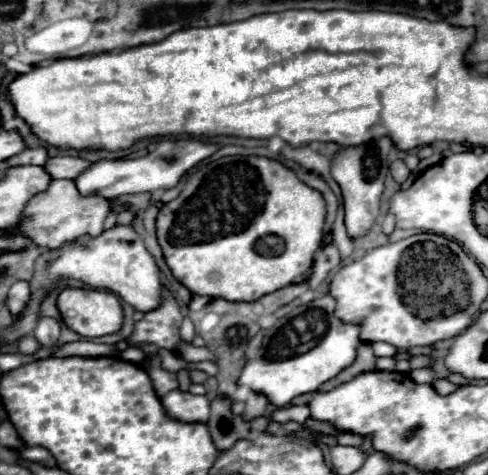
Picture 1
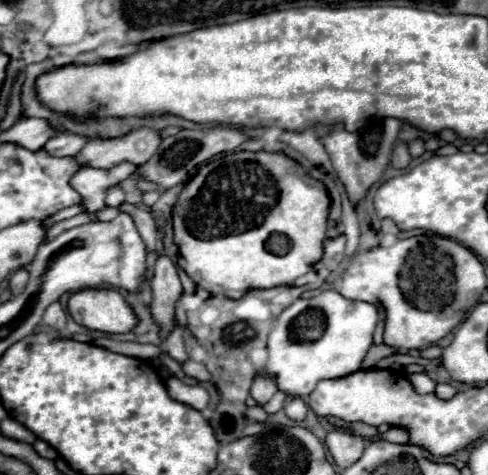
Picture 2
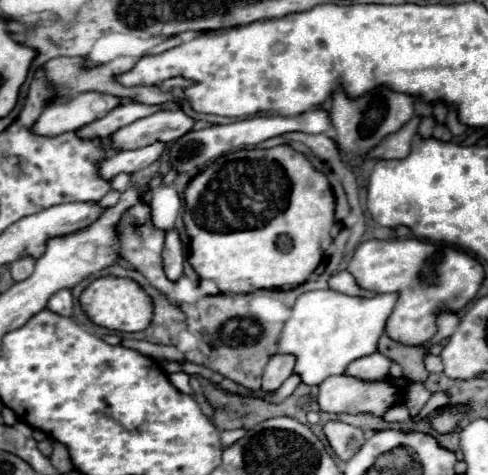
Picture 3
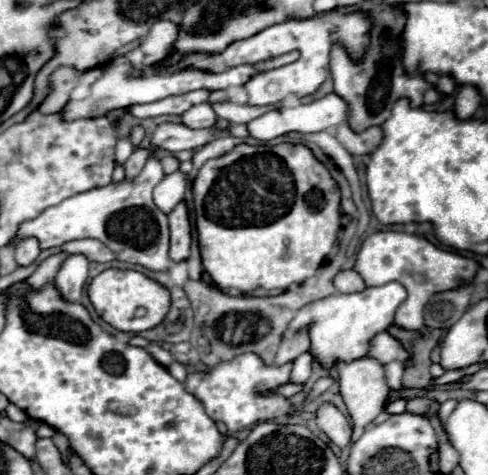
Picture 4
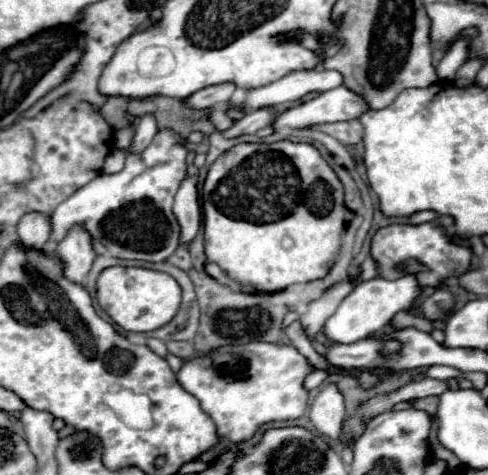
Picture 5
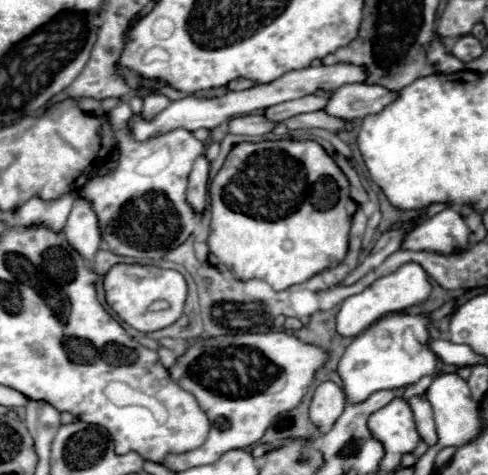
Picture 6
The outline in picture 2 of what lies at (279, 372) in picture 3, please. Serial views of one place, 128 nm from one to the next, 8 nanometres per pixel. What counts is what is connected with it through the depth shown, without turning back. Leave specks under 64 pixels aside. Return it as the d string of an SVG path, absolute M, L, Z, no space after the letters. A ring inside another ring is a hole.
M258 374L256 376L256 380L254 380L254 384L252 384L252 396L254 396L254 400L258 402L258 404L266 404L274 394L276 394L276 390L278 390L278 386L276 386L276 378L274 376L270 376L270 374Z

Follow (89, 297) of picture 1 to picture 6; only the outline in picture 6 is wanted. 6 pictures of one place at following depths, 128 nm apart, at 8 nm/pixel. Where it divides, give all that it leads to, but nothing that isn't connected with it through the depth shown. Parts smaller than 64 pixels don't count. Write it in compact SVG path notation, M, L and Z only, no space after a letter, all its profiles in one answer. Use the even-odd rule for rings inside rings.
M116 264L104 278L106 302L132 328L140 332L156 332L174 324L184 310L186 280L178 270L164 270L140 264Z

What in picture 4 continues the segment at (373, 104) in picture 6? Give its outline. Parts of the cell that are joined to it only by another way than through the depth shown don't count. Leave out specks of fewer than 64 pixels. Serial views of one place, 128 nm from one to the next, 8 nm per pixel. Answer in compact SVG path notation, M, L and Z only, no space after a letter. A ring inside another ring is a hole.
M332 92L332 94L326 94L324 98L318 98L308 104L300 104L296 108L272 110L272 112L248 122L248 130L250 130L250 136L256 140L272 140L272 138L288 134L288 132L322 132L322 130L328 130L330 126L338 126L346 120L348 120L348 104L344 98L340 98L338 94Z

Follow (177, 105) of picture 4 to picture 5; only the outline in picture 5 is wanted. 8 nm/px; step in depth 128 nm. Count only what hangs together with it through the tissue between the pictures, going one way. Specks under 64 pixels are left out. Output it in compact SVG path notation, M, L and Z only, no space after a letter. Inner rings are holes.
M226 82L226 84L216 84L216 86L208 86L200 92L194 92L192 96L188 96L188 106L190 108L210 108L216 104L226 104L234 92L234 84Z

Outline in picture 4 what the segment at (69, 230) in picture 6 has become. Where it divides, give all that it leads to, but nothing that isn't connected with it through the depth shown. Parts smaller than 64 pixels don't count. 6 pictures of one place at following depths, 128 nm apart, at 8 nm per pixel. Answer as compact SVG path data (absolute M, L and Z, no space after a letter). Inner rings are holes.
M68 254L56 274L56 288L60 288L60 292L64 292L66 300L78 302L82 296L82 286L88 278L88 258L84 254Z

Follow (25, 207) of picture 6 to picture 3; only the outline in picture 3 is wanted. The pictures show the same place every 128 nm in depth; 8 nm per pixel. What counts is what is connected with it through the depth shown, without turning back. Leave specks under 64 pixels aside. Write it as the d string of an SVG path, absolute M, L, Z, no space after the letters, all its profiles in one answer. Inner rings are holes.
M24 256L24 258L16 260L16 262L12 262L12 264L10 264L12 278L14 278L16 282L28 278L28 276L32 274L32 270L34 270L34 264L36 264L36 258L32 258L32 256Z

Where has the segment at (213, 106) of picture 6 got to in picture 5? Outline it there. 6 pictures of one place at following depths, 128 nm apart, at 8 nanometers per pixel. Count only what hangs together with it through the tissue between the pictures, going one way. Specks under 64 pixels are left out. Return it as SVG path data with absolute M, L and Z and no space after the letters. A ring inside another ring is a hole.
M296 70L280 80L254 88L248 92L246 100L240 104L246 112L266 108L266 106L276 106L276 104L286 104L292 100L300 100L308 92L326 92L344 82L342 74L336 70Z

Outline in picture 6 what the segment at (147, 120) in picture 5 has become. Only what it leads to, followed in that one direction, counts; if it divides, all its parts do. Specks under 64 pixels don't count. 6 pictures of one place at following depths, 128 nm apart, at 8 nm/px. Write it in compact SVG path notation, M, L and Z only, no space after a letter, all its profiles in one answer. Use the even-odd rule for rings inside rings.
M148 92L148 94L144 96L142 114L144 114L146 118L152 118L152 116L156 116L156 112L164 110L168 104L170 104L170 100L168 100L164 94L160 94L160 92Z

